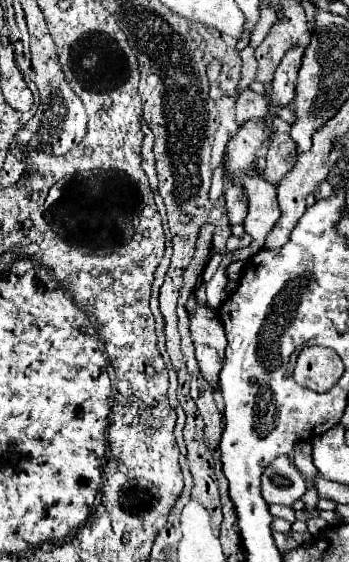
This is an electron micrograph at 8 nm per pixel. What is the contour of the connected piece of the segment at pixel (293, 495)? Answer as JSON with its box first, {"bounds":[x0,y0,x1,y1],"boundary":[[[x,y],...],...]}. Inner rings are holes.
{"bounds":[262,456,308,506],"boundary":[[[288,456],[274,458],[262,476],[262,496],[268,504],[292,506],[304,496],[306,490],[308,482]]]}

